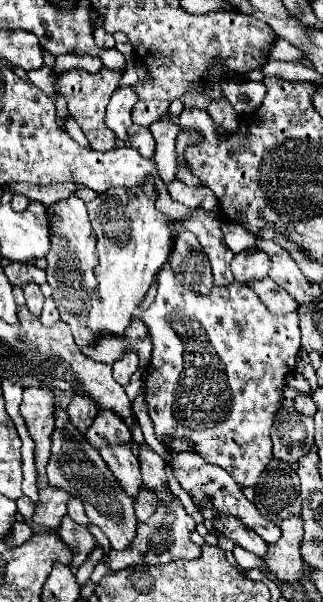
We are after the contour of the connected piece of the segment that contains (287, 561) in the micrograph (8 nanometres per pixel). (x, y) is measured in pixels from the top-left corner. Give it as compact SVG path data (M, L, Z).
M288 516L280 522L282 538L268 546L268 552L262 556L270 574L280 582L294 584L304 576L304 562L300 556L300 542L303 537L303 522L300 516Z

